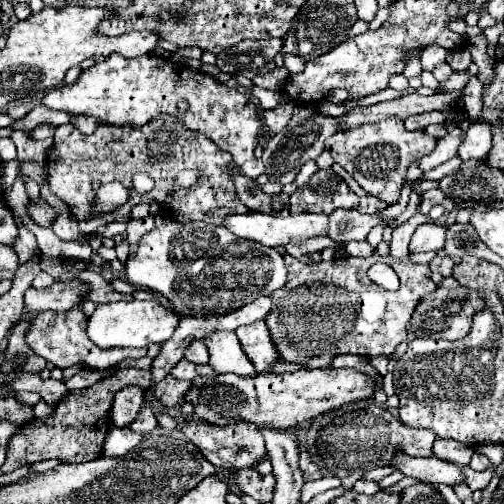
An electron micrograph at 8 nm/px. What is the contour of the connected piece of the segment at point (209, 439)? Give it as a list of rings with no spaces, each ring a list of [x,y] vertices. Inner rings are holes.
[[[191,420],[181,426],[181,432],[185,434],[187,440],[191,440],[203,452],[205,458],[209,458],[209,462],[221,468],[247,468],[253,462],[261,460],[267,452],[261,432],[247,422],[237,422],[233,426],[213,426],[199,420]]]

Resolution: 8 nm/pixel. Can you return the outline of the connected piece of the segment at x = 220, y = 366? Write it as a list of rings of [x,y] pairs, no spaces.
[[[215,330],[205,338],[205,346],[209,350],[209,366],[223,374],[233,372],[237,376],[255,376],[255,368],[245,356],[235,332],[231,330]]]

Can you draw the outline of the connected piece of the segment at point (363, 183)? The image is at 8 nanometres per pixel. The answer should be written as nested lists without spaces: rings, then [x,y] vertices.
[[[385,118],[375,124],[363,124],[359,128],[337,132],[325,140],[325,148],[333,160],[341,164],[367,194],[387,202],[387,206],[393,206],[397,202],[409,166],[433,152],[435,146],[437,138],[429,136],[423,130],[407,130],[401,118]]]

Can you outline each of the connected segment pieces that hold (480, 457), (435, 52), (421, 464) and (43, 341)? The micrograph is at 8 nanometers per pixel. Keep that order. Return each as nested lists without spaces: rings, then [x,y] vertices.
[[[475,450],[469,466],[471,466],[473,470],[489,470],[489,468],[491,468],[491,460],[489,460],[485,454],[481,454],[481,452]]]
[[[441,46],[425,48],[425,54],[421,54],[421,68],[431,72],[437,64],[445,62],[445,58],[447,58],[447,50],[445,48],[441,48]]]
[[[397,454],[391,462],[399,472],[405,476],[413,476],[425,482],[435,482],[435,484],[449,484],[455,486],[457,482],[465,482],[465,476],[459,466],[427,456],[427,458],[413,458],[405,454]]]
[[[75,306],[73,310],[65,314],[53,314],[53,312],[39,312],[33,318],[33,324],[27,332],[27,344],[35,354],[41,354],[47,362],[53,362],[57,368],[69,368],[75,364],[83,364],[89,370],[107,370],[115,364],[115,360],[125,358],[143,358],[147,354],[147,348],[133,350],[133,348],[117,348],[117,350],[101,350],[91,342],[91,338],[85,334],[87,316],[83,314],[81,306]]]

